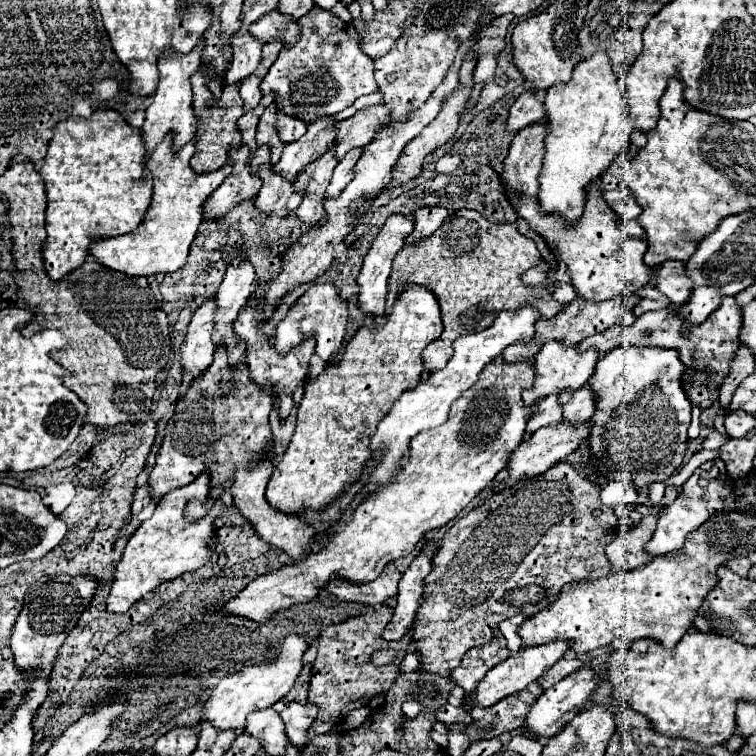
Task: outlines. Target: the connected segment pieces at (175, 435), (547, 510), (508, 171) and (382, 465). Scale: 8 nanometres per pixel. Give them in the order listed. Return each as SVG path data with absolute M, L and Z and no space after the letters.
M217 348L209 370L197 382L193 382L183 400L177 402L175 414L167 422L165 438L155 458L155 466L149 472L147 484L149 494L153 498L161 498L169 490L193 482L197 474L203 472L209 474L211 486L225 484L229 478L233 478L233 484L227 492L233 496L237 510L251 522L259 538L283 550L289 560L301 560L305 558L305 548L317 552L319 544L325 544L325 538L307 526L301 516L283 514L271 508L265 498L265 488L273 468L273 462L266 453L272 446L269 428L271 408L271 390L259 388L255 382L251 382L249 368L245 364L235 368L227 366L227 350Z
M559 462L537 478L527 478L525 482L517 482L517 486L491 494L485 504L459 518L447 530L433 556L433 566L425 578L425 590L411 626L415 650L419 652L421 662L419 670L451 678L451 672L461 664L467 650L493 640L493 628L497 628L499 622L519 612L527 612L527 606L517 610L517 606L505 602L505 596L511 590L531 584L545 590L545 602L529 606L533 612L527 612L527 616L531 616L543 604L551 604L565 584L607 576L609 562L605 558L605 544L609 544L619 532L619 520L613 508L601 502L599 490L601 488L581 470L569 466L567 462Z
M547 124L539 126L527 126L521 130L509 148L509 154L503 162L505 170L501 174L507 190L513 190L511 194L515 198L523 196L537 196L537 178L543 164L543 150L545 150L545 128Z
M525 304L515 310L501 310L495 318L495 322L483 330L483 332L473 332L467 336L461 336L453 342L453 358L447 362L447 366L439 372L429 374L427 382L421 382L415 390L407 390L389 410L389 414L379 422L377 434L371 440L371 450L375 458L379 460L377 468L369 476L369 486L367 492L377 490L379 486L391 484L393 474L399 470L399 458L409 450L409 440L427 428L435 428L443 424L449 416L449 408L453 400L457 400L465 390L469 390L475 382L479 372L493 360L497 358L507 346L515 342L529 342L535 334L535 322L541 318L541 312L537 310L535 304Z

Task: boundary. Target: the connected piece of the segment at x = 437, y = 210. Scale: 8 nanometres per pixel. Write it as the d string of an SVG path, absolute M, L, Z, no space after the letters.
M441 206L417 210L417 212L413 214L413 218L415 218L415 228L413 228L413 232L409 234L407 244L419 242L419 240L423 240L423 238L429 238L429 236L443 224L443 220L445 220L447 216L449 216L447 210L441 208Z

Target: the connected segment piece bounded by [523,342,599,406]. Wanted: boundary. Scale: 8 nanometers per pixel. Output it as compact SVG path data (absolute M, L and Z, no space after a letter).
M547 342L545 346L541 346L539 354L535 356L535 382L531 390L523 390L523 402L525 406L533 406L539 400L551 396L551 394L559 394L563 390L579 390L581 386L585 386L589 382L589 378L593 376L595 364L597 364L599 356L595 350L587 350L587 352L579 352L577 346L561 346L559 342Z

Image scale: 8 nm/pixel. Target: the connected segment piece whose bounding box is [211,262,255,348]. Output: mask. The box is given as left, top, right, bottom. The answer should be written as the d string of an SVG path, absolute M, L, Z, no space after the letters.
M241 262L237 268L227 268L225 278L217 290L217 308L213 316L213 344L235 348L239 338L233 330L233 324L239 316L239 312L247 306L249 296L253 294L253 282L255 282L255 270L249 262Z

